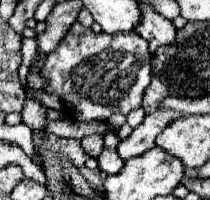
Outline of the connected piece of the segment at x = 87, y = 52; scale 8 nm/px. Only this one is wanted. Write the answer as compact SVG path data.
M76 21L62 39L62 43L56 47L56 51L48 55L42 73L50 79L46 91L58 95L64 101L66 109L72 113L72 117L76 117L78 121L106 121L114 113L128 115L132 109L138 109L142 105L142 93L150 85L152 77L150 59L152 55L148 51L148 45L138 33L94 33L92 29L86 29Z

